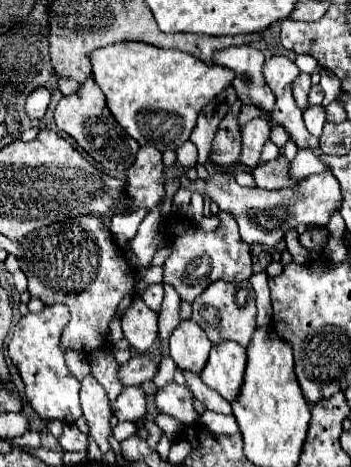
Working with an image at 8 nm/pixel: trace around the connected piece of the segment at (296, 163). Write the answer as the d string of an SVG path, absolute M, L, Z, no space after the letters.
M305 149L305 151L297 151L297 157L293 159L293 163L289 167L289 177L293 181L297 181L297 179L305 179L313 173L321 173L325 169L327 167L319 163L319 157L315 157L311 153L311 149Z

